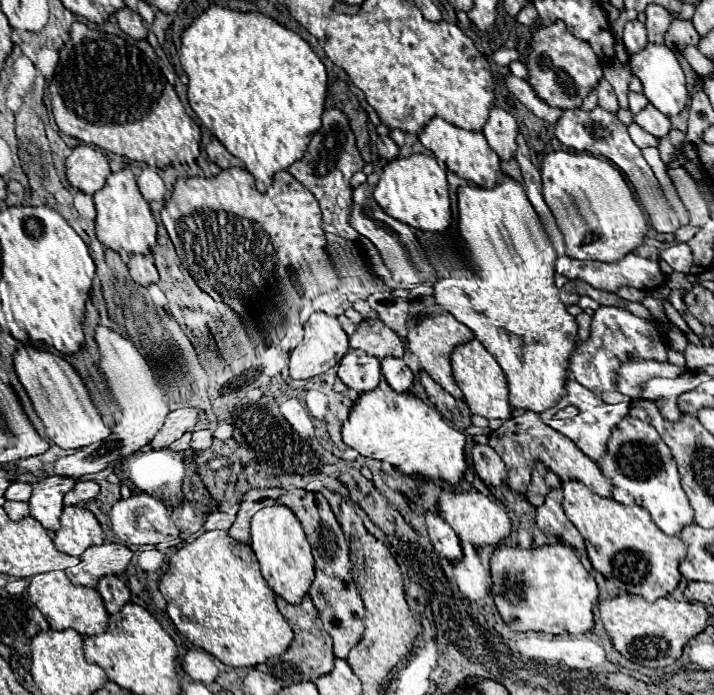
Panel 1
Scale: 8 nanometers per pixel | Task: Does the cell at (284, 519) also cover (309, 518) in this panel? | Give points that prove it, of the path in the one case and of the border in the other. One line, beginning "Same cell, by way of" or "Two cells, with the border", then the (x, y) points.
Two cells, with the border (259, 510), (275, 506), (277, 503), (289, 508), (300, 521), (311, 546)

